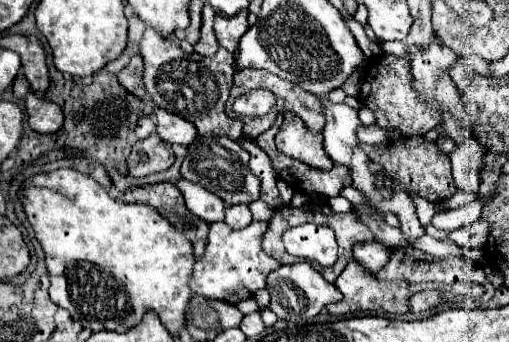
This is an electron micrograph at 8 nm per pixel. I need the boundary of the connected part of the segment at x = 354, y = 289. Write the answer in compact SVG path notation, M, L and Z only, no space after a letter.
M351 260L343 274L335 280L335 286L343 292L343 300L337 304L329 304L327 312L333 316L341 316L341 314L349 314L355 310L383 310L383 312L391 312L391 314L405 314L409 312L409 298L417 292L423 290L433 290L433 288L441 288L441 284L435 282L423 282L423 284L411 284L411 282L385 282L375 278L375 274L367 272L357 260Z

